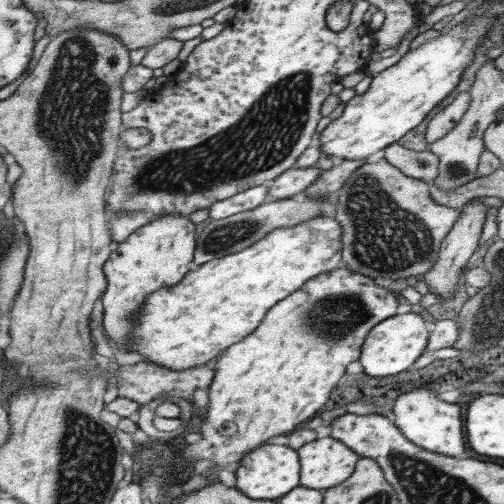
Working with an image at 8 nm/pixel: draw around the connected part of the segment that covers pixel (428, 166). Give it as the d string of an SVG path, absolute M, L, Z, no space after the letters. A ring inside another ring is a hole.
M393 142L383 148L383 158L405 176L421 180L426 184L431 183L437 176L439 159L429 150L411 150L401 146L398 142Z

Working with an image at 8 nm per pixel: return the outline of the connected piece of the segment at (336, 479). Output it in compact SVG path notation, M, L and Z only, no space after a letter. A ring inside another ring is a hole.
M329 437L305 444L298 453L303 468L301 486L317 491L345 482L358 462L358 455L347 445Z

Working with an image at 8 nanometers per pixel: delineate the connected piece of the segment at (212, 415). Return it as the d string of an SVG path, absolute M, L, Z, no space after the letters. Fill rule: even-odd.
M340 265L331 271L309 279L299 291L277 303L257 328L257 332L247 336L240 343L229 347L215 360L215 380L209 390L209 410L205 412L201 423L202 439L196 444L184 448L185 465L182 473L189 479L194 474L195 462L205 458L215 466L201 473L211 474L213 470L231 468L236 472L245 456L263 446L269 438L280 434L290 434L297 424L309 421L309 416L321 408L327 401L333 386L339 386L337 380L343 378L345 366L360 358L361 344L375 324L388 316L397 314L397 298L390 288L376 286L373 278L361 275L357 271Z

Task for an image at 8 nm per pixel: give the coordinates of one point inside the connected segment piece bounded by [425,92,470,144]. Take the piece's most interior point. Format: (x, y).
(445, 118)

